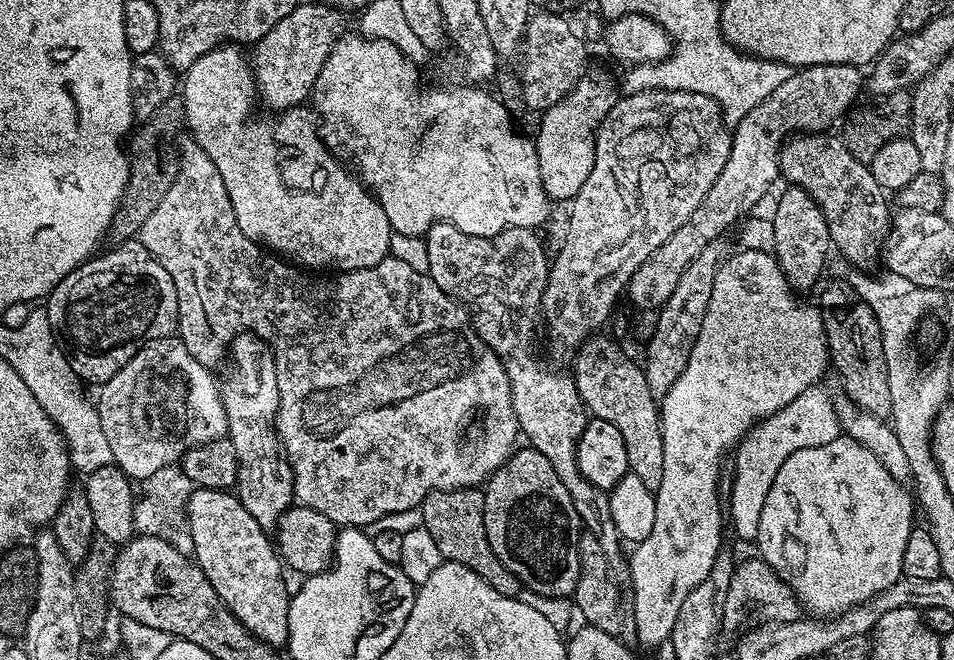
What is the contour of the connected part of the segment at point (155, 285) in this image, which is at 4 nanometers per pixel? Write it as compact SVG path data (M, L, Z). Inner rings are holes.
M139 239L125 240L115 247L105 256L100 254L85 260L69 276L62 278L62 282L58 282L56 289L46 297L49 321L54 332L62 337L62 347L72 371L81 381L89 380L93 386L114 378L114 374L118 374L118 370L122 370L122 366L126 366L140 348L175 337L178 332L178 298L170 274L166 274L163 266L153 258L150 250L146 250L146 246L140 244Z

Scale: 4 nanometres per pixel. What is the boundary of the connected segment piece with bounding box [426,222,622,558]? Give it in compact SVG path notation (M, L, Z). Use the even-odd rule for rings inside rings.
M443 222L433 224L426 233L427 275L432 276L434 282L438 282L442 290L446 290L446 294L456 297L457 301L468 309L472 317L472 325L476 327L482 342L490 346L494 354L498 354L504 369L508 371L512 405L520 423L523 439L528 439L525 441L531 447L546 454L546 459L550 461L550 466L554 466L558 478L562 478L562 486L570 490L570 498L574 502L574 510L580 515L581 525L585 529L595 530L602 542L602 550L606 550L609 558L616 558L620 552L616 543L621 543L622 537L617 532L616 523L610 514L608 492L592 485L578 470L576 461L576 447L590 419L589 413L584 407L571 375L564 373L563 376L562 373L555 372L554 369L536 361L536 324L538 328L538 317L542 312L550 267L550 256L544 253L544 248L536 235L537 233L531 228L507 228L496 236L471 236L462 234L462 230L458 230L458 226L453 224Z

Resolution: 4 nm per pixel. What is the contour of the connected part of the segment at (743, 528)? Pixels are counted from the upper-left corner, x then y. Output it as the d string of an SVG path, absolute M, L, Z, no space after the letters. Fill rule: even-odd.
M824 386L802 390L798 398L764 420L753 423L748 429L748 435L735 449L736 473L732 476L732 489L728 492L728 498L726 492L726 516L731 531L732 528L736 531L738 539L755 541L758 521L762 518L762 506L766 506L766 494L770 494L774 474L782 470L782 462L786 462L790 454L798 454L798 450L826 446L826 442L834 442L840 435L840 415L836 412L836 400Z

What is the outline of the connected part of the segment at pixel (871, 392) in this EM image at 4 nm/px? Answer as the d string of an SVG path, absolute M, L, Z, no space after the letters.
M840 284L830 285L821 294L818 304L824 318L830 362L834 372L836 368L840 375L843 395L872 416L891 417L894 405L888 381L888 363L882 350L882 330L878 318L874 318L874 310L870 310L870 306L859 299L851 287L843 288Z

